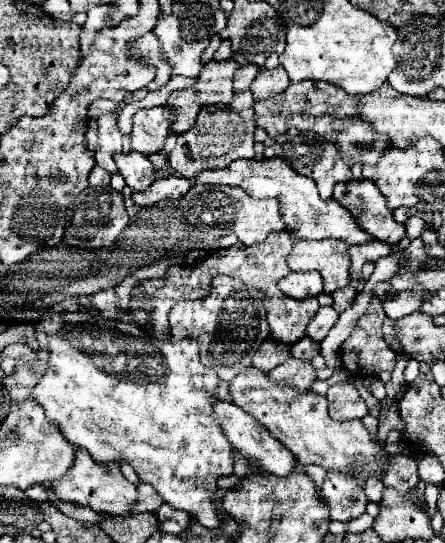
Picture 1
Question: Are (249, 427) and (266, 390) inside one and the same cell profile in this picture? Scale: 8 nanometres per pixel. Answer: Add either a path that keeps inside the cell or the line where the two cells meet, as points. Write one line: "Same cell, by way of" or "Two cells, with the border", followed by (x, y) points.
Two cells, with the border (233, 401), (265, 426), (282, 445), (285, 445), (293, 453), (297, 466)

